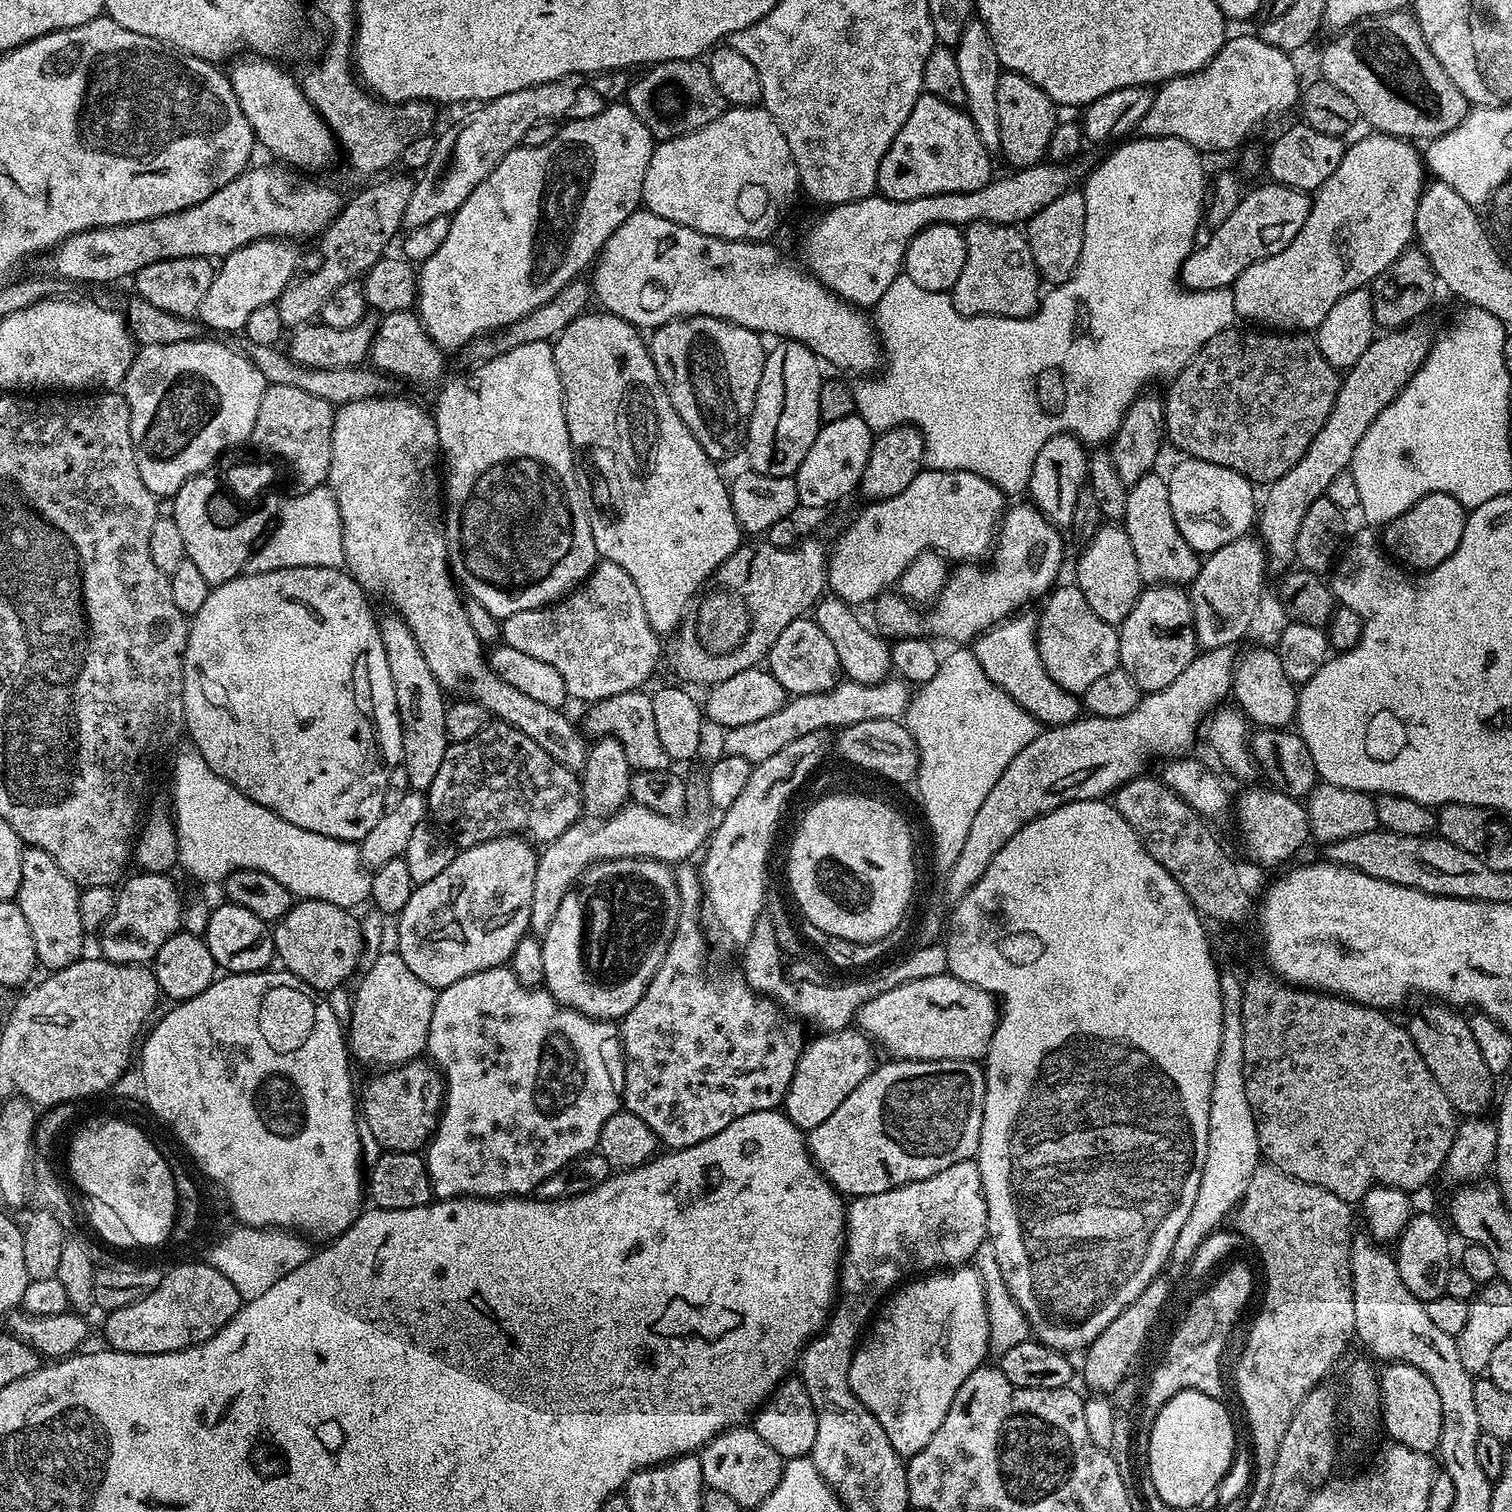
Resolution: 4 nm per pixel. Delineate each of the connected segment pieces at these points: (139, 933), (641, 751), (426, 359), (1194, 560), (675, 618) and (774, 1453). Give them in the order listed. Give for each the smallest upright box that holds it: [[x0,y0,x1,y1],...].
[[99,871,184,965],[583,690,669,771],[370,311,446,384],[1122,470,1202,586],[552,311,742,634],[698,1426,786,1510]]

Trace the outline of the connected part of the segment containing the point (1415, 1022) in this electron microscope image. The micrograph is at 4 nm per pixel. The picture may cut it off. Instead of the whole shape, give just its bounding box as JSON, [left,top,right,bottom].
[1406,1001,1495,1118]

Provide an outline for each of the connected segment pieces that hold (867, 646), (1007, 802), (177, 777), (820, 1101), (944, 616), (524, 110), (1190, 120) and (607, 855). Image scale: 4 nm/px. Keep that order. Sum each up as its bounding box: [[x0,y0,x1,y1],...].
[[814,594,892,684],[944,647,1238,902],[172,738,372,910],[782,1027,877,1130],[875,502,1064,642],[403,70,630,228],[1139,35,1302,154],[530,802,710,938]]

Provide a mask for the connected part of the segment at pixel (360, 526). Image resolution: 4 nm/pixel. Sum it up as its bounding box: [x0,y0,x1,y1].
[326,398,589,770]

